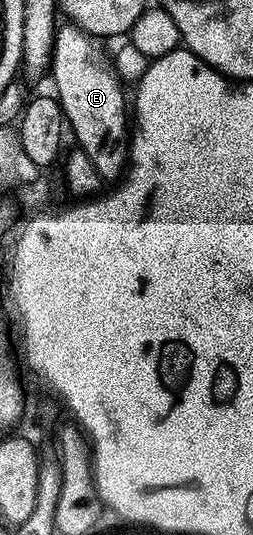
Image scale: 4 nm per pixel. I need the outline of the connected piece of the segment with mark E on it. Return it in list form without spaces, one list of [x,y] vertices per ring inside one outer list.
[[[62,24],[53,39],[51,74],[61,112],[65,114],[71,137],[73,133],[77,140],[76,148],[87,153],[102,182],[113,183],[127,168],[131,129],[127,124],[127,109],[125,113],[125,93],[121,90],[123,82],[110,58],[108,61],[97,45],[100,44],[77,25]]]

